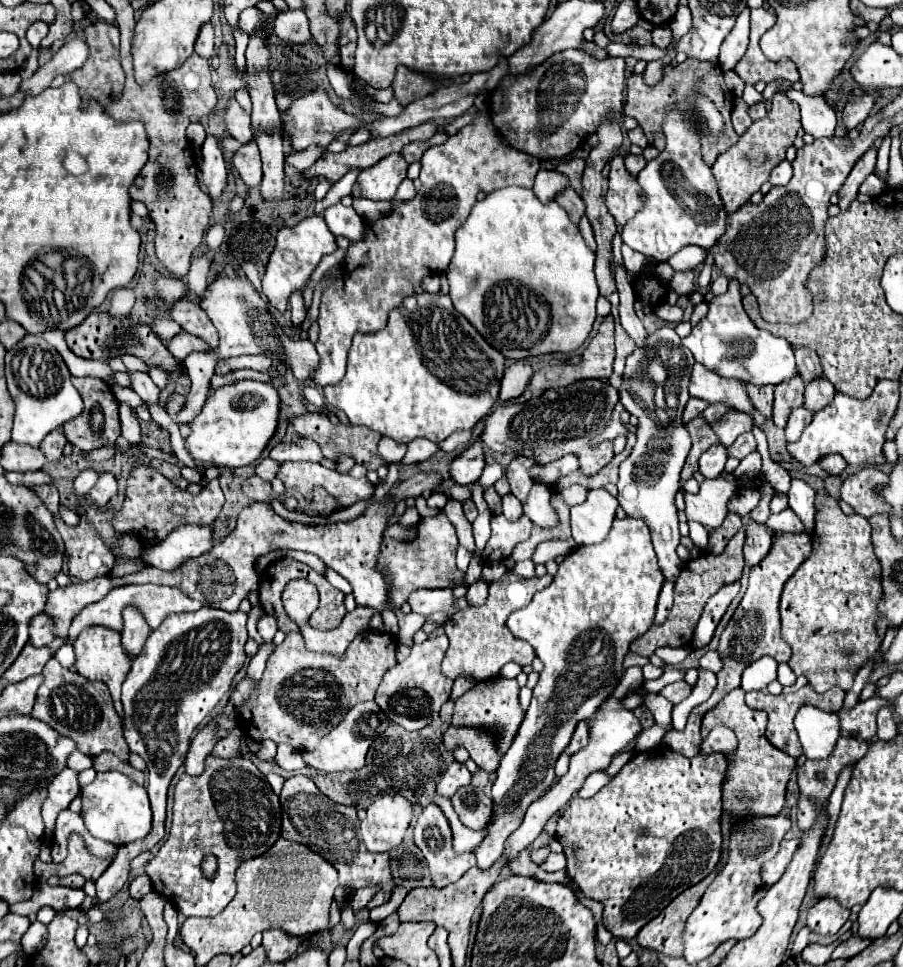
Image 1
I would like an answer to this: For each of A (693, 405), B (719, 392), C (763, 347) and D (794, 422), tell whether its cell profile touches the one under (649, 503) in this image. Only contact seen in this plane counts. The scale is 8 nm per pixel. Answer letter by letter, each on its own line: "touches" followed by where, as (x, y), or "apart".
A: touches (683, 411)
B: touches (689, 381)
C: touches (688, 349)
D: apart

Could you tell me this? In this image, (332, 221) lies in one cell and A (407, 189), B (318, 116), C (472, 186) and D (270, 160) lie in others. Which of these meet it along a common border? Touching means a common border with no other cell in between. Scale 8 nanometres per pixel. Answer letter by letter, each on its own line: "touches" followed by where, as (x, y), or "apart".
A: apart
B: apart
C: touches (363, 234)
D: apart

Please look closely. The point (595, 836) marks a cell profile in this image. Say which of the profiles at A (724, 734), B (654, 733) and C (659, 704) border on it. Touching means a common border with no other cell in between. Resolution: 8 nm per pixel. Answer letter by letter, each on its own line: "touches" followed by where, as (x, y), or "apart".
A: touches (715, 752)
B: touches (648, 748)
C: apart

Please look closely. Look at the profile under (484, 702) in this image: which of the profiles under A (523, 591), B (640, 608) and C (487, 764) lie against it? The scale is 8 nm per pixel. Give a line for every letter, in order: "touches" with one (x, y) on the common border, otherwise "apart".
A: touches (488, 678)
B: touches (515, 734)
C: touches (482, 727)

